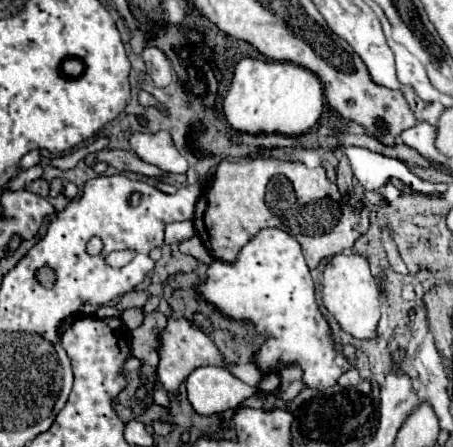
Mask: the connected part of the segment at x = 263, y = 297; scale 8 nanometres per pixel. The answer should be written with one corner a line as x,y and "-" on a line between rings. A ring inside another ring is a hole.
281,228
259,230
241,248
235,262
213,260
207,268
205,280
195,284
195,292
205,302
215,306
225,318
239,320
239,322
251,322
255,326
255,332
265,338
263,346
255,352
255,364
263,374
273,372
273,370
281,370
289,364
297,364
303,370
303,384
307,388
329,388
329,386
337,384
337,380
343,372
355,368
353,362
349,362
343,354
337,352
333,336
329,334
331,332
329,322
317,308
313,280
311,280
309,268
305,264
299,242
289,232
285,232

